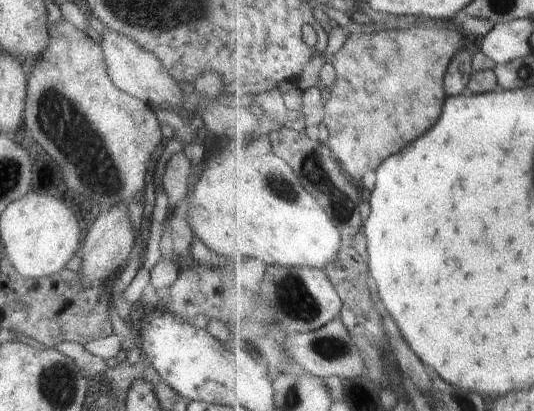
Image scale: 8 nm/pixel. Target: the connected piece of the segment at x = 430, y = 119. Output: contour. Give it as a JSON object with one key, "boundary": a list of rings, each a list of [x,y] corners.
{"boundary":[[[390,22],[390,28],[375,35],[351,34],[331,61],[337,77],[326,102],[323,123],[329,133],[327,143],[355,183],[363,179],[367,171],[375,172],[387,158],[403,151],[438,122],[448,97],[444,83],[450,63],[461,50],[471,46],[471,39],[449,24],[416,22],[407,29]]]}

